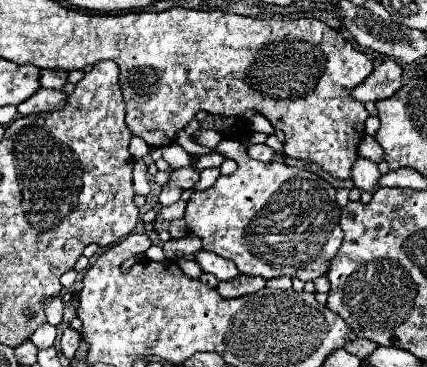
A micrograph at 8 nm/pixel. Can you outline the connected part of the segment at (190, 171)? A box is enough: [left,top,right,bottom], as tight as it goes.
[166,166,198,188]

